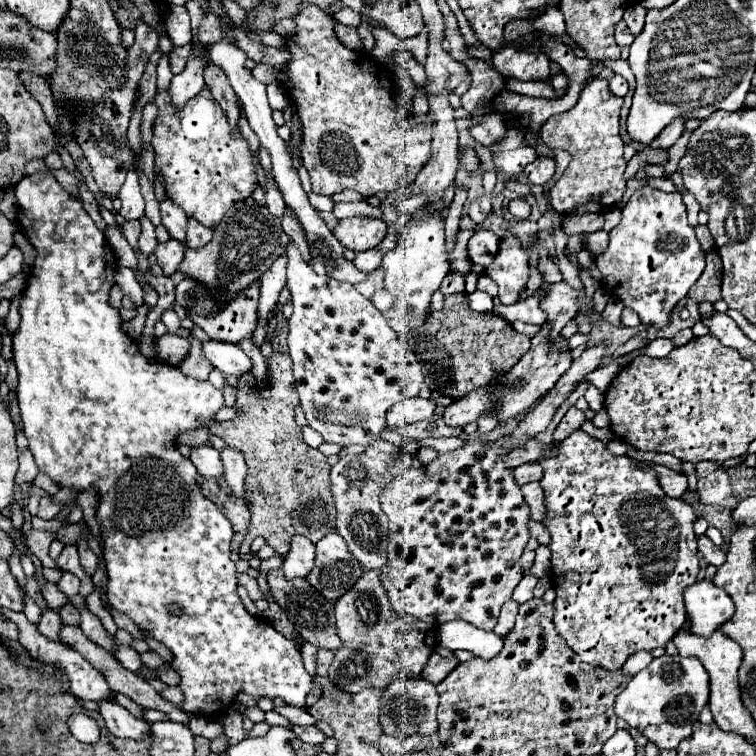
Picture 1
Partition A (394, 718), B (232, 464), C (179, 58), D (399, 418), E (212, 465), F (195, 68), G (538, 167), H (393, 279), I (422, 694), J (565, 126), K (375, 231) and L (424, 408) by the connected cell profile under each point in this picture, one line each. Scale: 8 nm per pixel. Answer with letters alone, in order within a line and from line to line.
A I
B
C
D L
E
F
G
H
J
K

